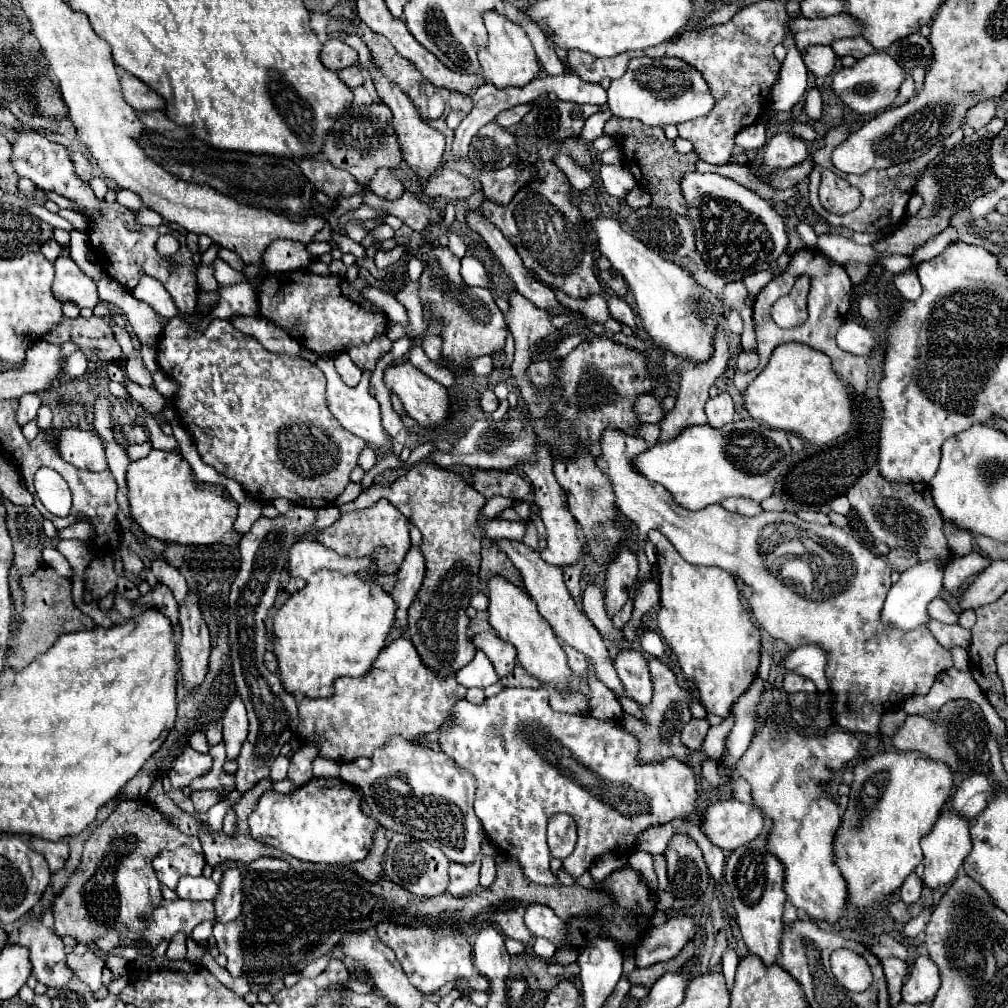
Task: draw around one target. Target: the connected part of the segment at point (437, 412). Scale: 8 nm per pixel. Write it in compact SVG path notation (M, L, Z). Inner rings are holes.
M406 362L402 366L388 366L386 372L384 372L384 382L386 382L388 390L398 394L398 398L402 400L408 416L414 418L420 426L442 426L448 420L448 416L450 416L448 390L442 384L428 378L426 374L422 374L410 362Z

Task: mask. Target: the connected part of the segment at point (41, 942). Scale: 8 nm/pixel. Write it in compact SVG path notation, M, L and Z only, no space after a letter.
M38 918L28 920L20 934L18 944L26 946L30 952L32 974L44 986L64 988L72 980L72 970L66 964L64 942L48 930Z

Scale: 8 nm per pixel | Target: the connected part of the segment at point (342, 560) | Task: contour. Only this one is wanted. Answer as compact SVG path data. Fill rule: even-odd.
M300 540L298 544L294 544L292 548L290 548L290 552L288 552L288 572L290 572L290 576L292 578L304 578L306 580L306 588L302 588L302 590L298 590L298 592L294 592L288 600L286 600L286 604L276 612L276 616L274 616L274 626L272 626L272 652L276 654L276 658L278 658L278 676L280 676L280 680L282 680L282 686L286 688L286 692L290 692L290 694L304 694L306 698L330 698L332 696L332 682L336 680L336 678L340 678L340 676L362 676L362 674L366 674L370 668L372 668L372 662L376 660L376 656L380 654L380 650L384 648L384 640L386 640L386 636L388 636L388 632L390 632L390 628L392 628L392 622L394 622L394 612L396 612L396 604L394 604L394 600L392 600L392 596L388 594L388 592L384 592L378 584L374 584L372 580L370 580L370 574L372 574L372 562L370 562L370 558L346 558L346 556L340 556L340 554L334 554L332 550L328 550L328 548L324 548L320 542L316 542L316 540ZM326 586L328 588L336 588L336 590L332 590L332 592L340 592L340 590L348 590L348 596L344 594L344 598L348 598L348 600L338 600L340 604L326 604ZM302 630L312 630L312 634L310 636L314 636L314 634L318 634L318 638L322 638L322 640L312 640L310 636L302 636Z

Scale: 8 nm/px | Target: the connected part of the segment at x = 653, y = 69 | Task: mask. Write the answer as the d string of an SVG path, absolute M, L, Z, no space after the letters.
M632 58L624 76L612 80L608 88L608 106L618 118L634 118L646 126L682 124L706 116L714 108L714 96L696 68L678 58Z

